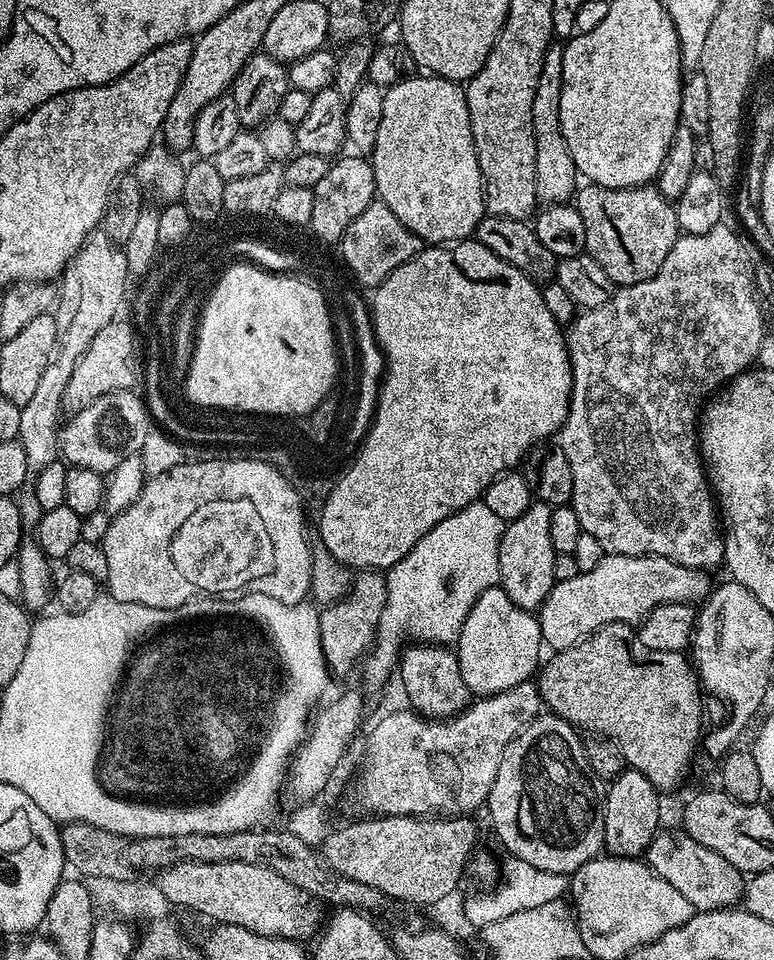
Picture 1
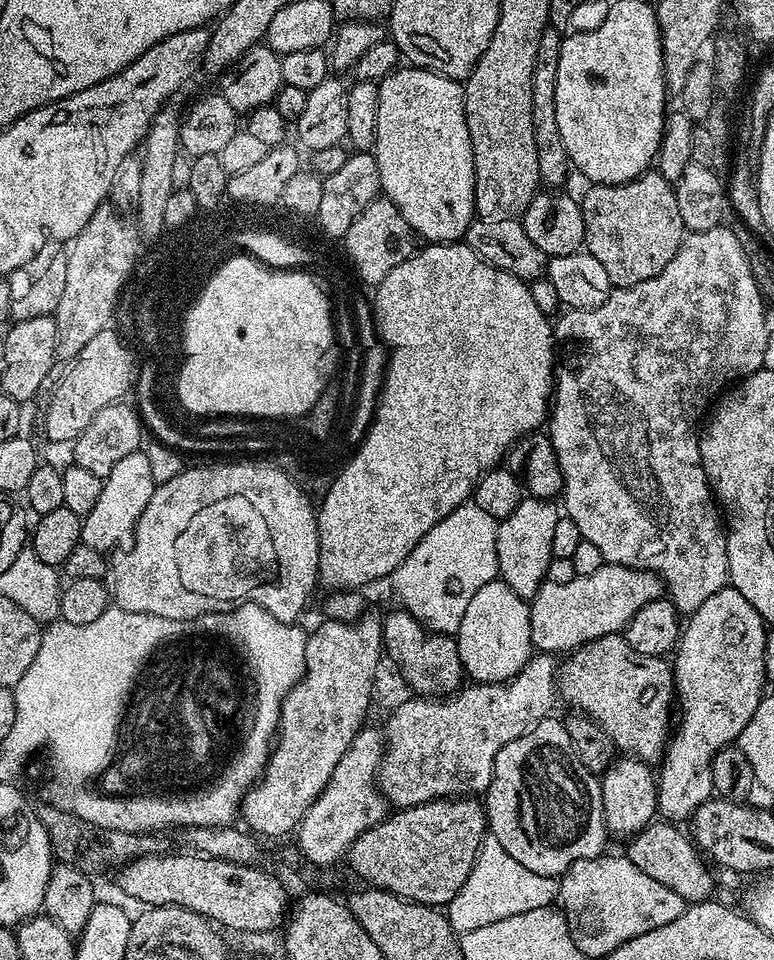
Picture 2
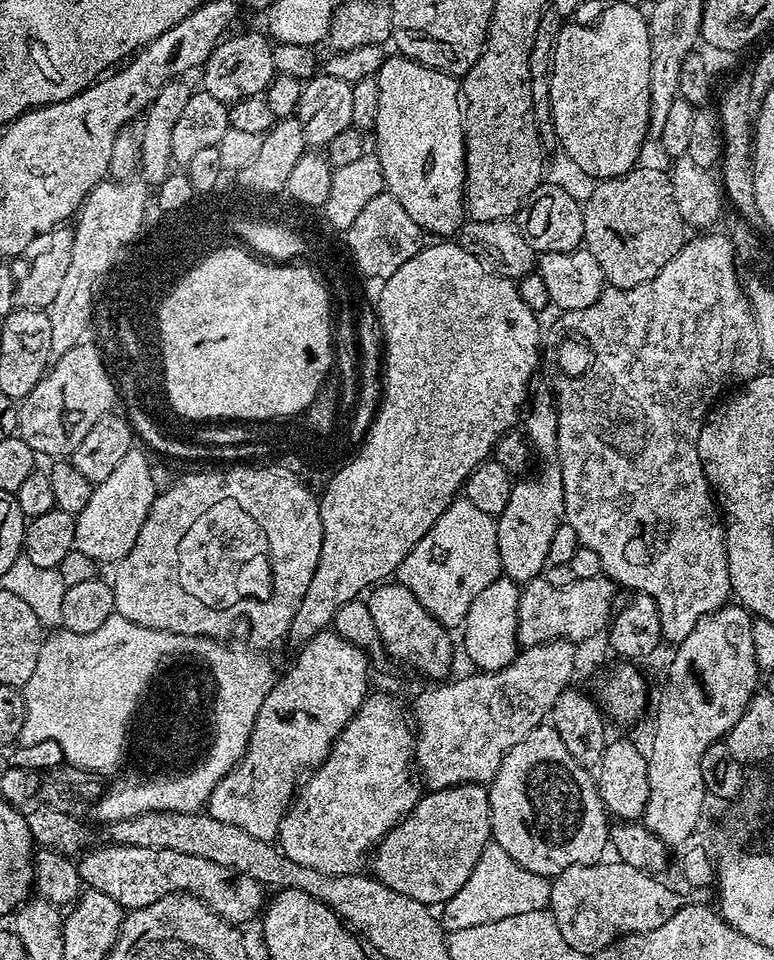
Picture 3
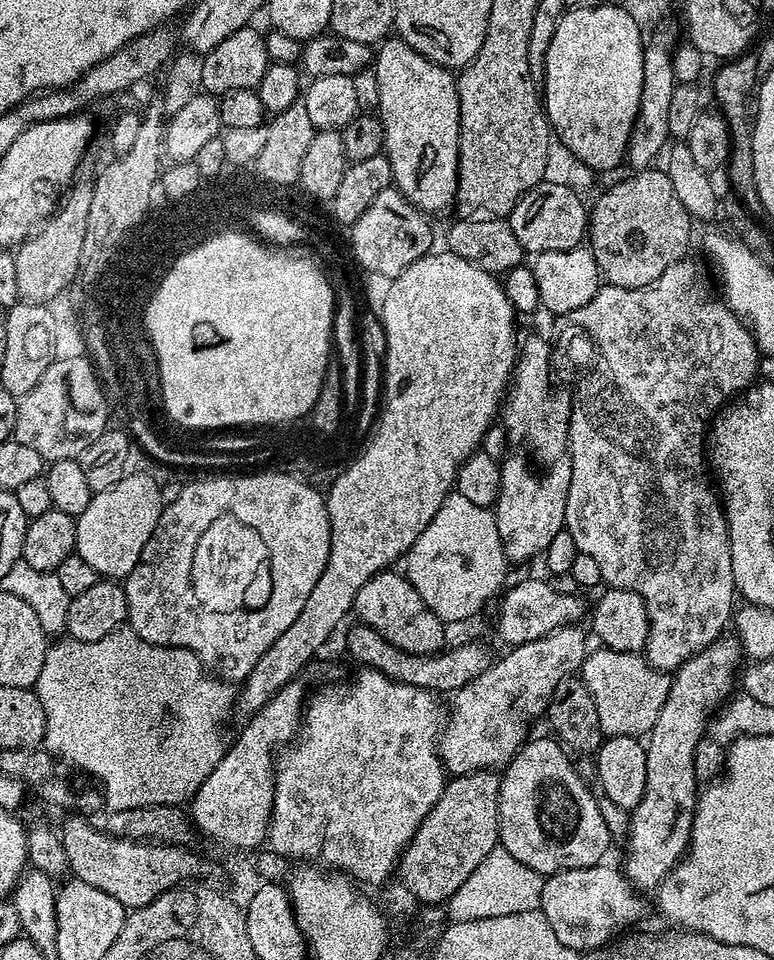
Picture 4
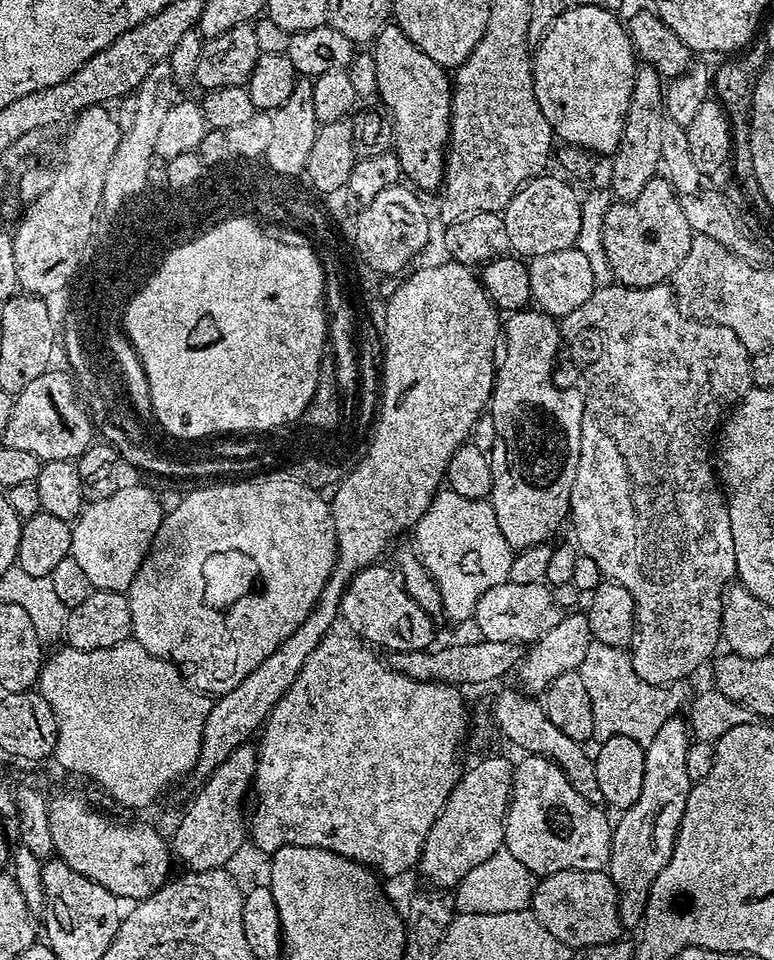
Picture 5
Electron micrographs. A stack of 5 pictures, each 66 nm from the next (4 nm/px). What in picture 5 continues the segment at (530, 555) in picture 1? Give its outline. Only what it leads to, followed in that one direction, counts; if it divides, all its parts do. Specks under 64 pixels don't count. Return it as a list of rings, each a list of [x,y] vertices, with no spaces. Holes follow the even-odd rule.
[[[539,310],[511,313],[503,325],[502,336],[505,341],[508,339],[508,345],[502,348],[490,401],[492,428],[496,431],[496,441],[490,447],[494,470],[490,503],[502,536],[513,550],[521,550],[539,544],[547,545],[551,536],[559,530],[560,523],[569,519],[574,478],[578,474],[584,407],[578,395],[559,389],[553,380],[562,352],[560,325],[553,317]]]

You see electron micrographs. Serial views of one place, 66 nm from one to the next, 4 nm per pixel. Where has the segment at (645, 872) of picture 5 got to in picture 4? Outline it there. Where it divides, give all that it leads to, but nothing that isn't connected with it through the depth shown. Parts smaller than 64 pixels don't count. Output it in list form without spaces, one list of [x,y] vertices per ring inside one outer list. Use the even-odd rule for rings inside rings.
[[[728,639],[716,640],[706,650],[702,650],[697,656],[691,656],[687,662],[676,669],[672,676],[666,706],[662,706],[662,714],[658,714],[658,722],[646,737],[646,790],[642,794],[642,802],[638,802],[638,806],[630,812],[631,824],[626,839],[628,853],[624,856],[624,864],[622,863],[624,875],[637,890],[659,889],[664,877],[687,853],[692,839],[692,815],[696,813],[698,799],[698,781],[694,774],[694,750],[709,731],[710,721],[713,719],[712,711],[716,707],[719,709],[733,695],[732,687],[735,684],[737,687],[738,673],[742,668],[742,663],[740,664],[742,649],[739,639]]]

